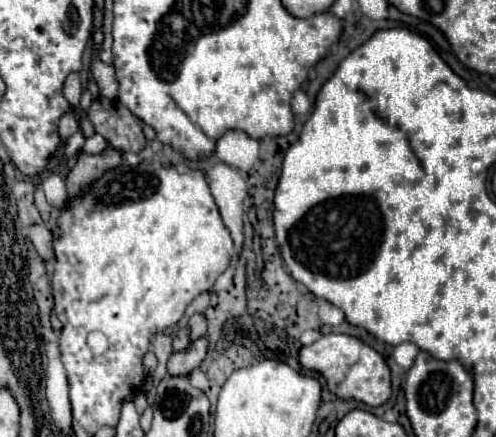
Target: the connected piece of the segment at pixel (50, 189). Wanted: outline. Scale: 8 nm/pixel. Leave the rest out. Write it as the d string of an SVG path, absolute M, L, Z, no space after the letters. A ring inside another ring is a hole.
M48 174L42 179L42 185L47 202L61 208L68 195L65 179L56 174Z

